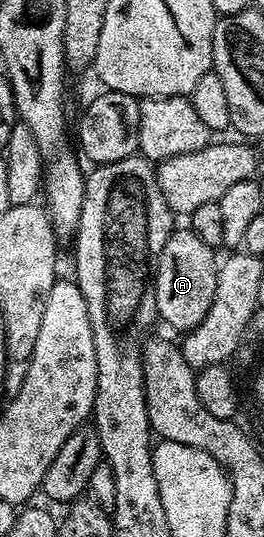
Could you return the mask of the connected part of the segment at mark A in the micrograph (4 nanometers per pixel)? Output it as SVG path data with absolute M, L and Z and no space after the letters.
M189 228L175 229L170 239L164 244L160 256L156 260L154 270L154 291L156 292L156 308L158 317L164 323L167 322L174 330L189 332L197 328L200 320L208 316L208 308L212 308L212 296L216 296L216 276L218 275L219 259L216 257L215 247L204 244L200 236L196 236Z

